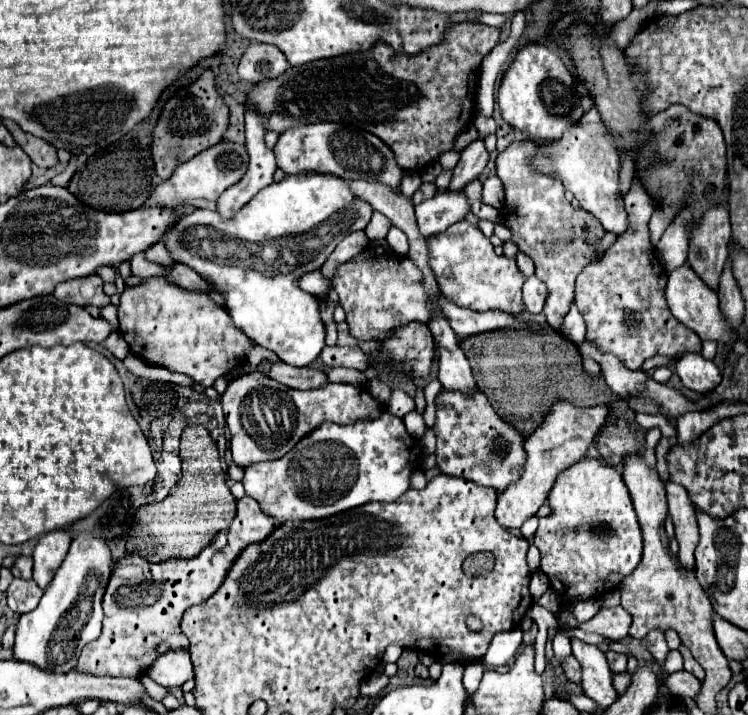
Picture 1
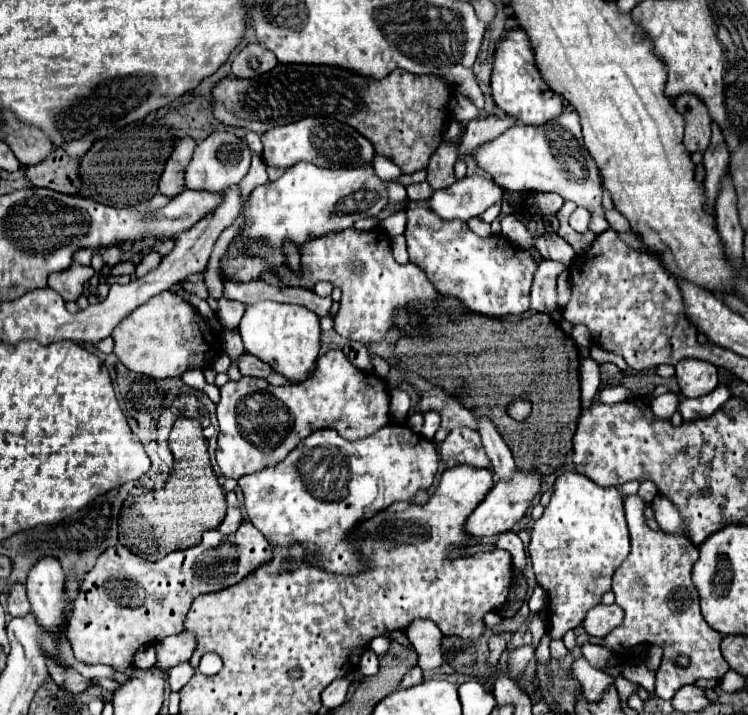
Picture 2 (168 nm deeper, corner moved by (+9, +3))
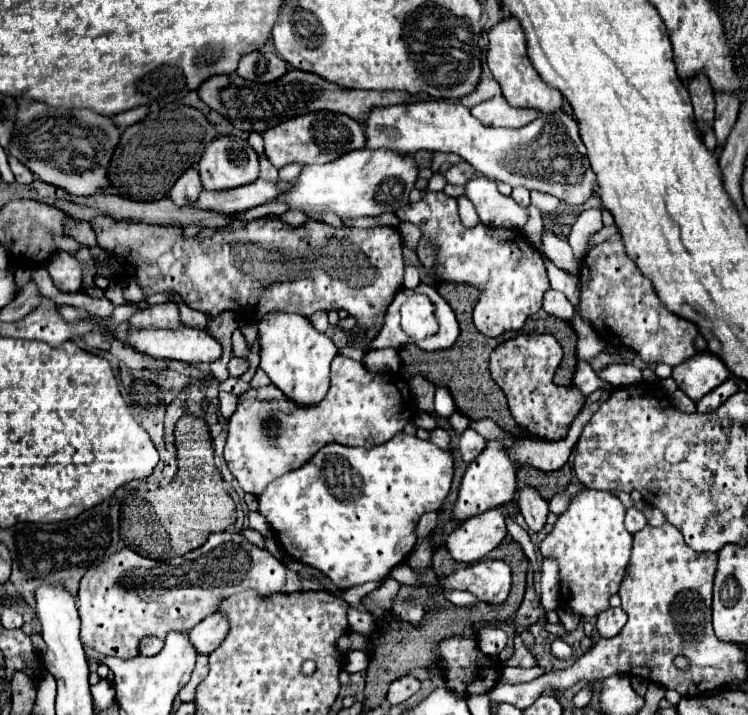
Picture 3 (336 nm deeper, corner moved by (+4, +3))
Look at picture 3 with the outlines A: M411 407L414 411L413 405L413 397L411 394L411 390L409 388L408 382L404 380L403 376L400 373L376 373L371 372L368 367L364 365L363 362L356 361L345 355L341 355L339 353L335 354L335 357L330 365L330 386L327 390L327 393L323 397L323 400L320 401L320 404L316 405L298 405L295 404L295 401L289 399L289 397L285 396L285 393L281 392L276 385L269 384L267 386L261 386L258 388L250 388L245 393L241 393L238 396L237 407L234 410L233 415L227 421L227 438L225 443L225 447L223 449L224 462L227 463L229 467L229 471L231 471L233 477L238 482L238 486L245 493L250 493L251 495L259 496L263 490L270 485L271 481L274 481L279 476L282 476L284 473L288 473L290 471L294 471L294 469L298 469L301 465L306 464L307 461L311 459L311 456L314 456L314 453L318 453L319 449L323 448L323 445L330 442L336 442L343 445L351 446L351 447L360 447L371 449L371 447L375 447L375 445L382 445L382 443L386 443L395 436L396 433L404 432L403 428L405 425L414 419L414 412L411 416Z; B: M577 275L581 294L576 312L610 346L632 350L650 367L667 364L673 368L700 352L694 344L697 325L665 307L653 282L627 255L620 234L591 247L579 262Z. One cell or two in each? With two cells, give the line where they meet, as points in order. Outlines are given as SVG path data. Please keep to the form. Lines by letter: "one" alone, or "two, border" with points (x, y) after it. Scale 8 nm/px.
A: one
B: one

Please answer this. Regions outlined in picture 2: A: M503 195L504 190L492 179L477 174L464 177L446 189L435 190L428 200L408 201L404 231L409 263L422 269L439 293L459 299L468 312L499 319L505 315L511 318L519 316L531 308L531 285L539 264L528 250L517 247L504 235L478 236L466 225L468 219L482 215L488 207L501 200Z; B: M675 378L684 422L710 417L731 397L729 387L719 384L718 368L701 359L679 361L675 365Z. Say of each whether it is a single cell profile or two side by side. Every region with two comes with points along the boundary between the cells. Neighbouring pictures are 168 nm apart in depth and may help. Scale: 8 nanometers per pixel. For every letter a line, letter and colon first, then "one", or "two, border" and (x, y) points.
A: two, border (425, 201), (438, 215), (447, 219), (458, 218), (465, 222)
B: two, border (719, 384), (701, 396), (693, 398), (681, 397)

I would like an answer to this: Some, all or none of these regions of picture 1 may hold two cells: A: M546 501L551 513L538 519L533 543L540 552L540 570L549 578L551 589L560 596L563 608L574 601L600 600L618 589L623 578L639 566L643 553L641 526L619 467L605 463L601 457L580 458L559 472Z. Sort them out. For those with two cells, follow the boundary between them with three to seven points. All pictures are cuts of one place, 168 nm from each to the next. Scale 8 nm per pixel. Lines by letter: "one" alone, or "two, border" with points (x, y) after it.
A: one

